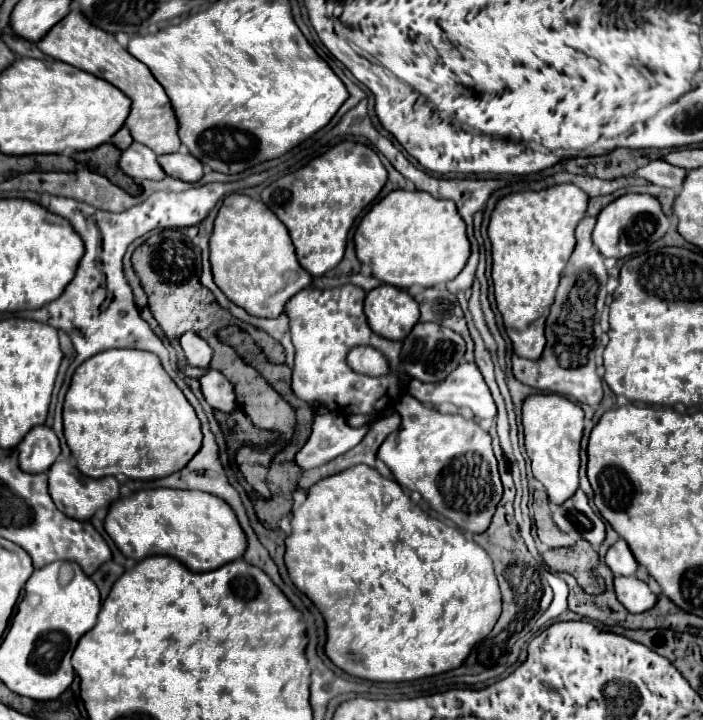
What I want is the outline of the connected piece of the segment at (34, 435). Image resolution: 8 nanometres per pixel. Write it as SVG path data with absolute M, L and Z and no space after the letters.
M38 426L24 436L18 444L18 464L28 474L48 472L60 454L60 444L56 434L48 426Z

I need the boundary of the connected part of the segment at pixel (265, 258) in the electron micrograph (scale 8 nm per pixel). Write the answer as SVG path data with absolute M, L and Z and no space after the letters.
M244 194L226 196L218 210L214 232L210 236L210 264L212 264L214 282L226 294L226 298L236 306L244 308L248 314L260 318L276 318L284 310L286 302L298 290L306 288L312 282L312 276L298 264L286 226L262 202L252 200L250 196Z

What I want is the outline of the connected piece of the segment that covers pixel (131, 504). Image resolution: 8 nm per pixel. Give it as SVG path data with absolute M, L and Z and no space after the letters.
M138 490L130 498L120 498L110 506L104 530L126 558L138 562L156 554L172 556L194 572L216 570L240 560L248 548L246 534L230 504L214 494L196 490Z

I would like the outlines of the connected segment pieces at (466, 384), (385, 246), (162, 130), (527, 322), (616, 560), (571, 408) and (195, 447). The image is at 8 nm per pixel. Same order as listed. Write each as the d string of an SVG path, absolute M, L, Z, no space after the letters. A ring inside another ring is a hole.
M462 362L454 372L450 372L450 376L448 376L446 380L442 380L442 382L438 382L438 384L422 384L422 382L418 382L418 380L410 380L408 392L410 392L414 398L418 398L424 405L432 402L431 406L433 407L440 406L440 402L452 402L454 411L455 408L457 412L459 411L459 408L472 410L471 419L473 419L485 432L488 432L492 427L494 419L479 418L494 418L494 416L496 416L496 404L494 404L494 400L492 400L492 396L490 396L490 390L488 390L486 382L482 380L482 374L480 374L480 370L478 370L476 364ZM418 388L422 388L422 390L418 390ZM424 388L426 388L426 396L420 396L420 394L424 394ZM428 390L430 390L430 396L428 396Z
M394 190L388 196L384 196L380 202L376 202L358 224L354 234L354 244L356 244L358 260L370 266L372 274L380 282L392 284L396 288L410 288L412 284L420 284L420 286L436 286L440 282L446 284L464 270L470 258L466 224L458 216L456 206L450 200L438 200L428 192L420 192L420 190Z
M74 8L62 22L58 22L42 40L38 40L38 48L48 54L54 60L72 64L80 70L86 70L102 80L108 80L116 88L120 88L130 100L132 110L126 120L126 126L130 128L136 142L152 148L158 156L162 154L174 154L180 148L180 136L178 136L178 120L172 110L172 104L162 88L162 84L152 76L152 72L136 60L126 48L122 48L114 34L96 28L80 8Z
M560 184L542 192L522 192L522 194L510 194L502 198L490 218L488 226L488 236L492 242L492 280L494 280L494 296L496 296L496 306L502 314L504 328L508 338L512 340L514 352L520 358L526 360L538 360L546 338L544 338L544 324L550 314L550 306L554 302L554 294L560 284L562 270L566 268L576 236L574 230L578 222L586 216L586 204L588 204L588 194L576 188L574 184Z
M618 540L614 546L610 546L610 550L606 552L606 564L614 572L614 576L634 576L638 570L638 562L634 560L624 540Z
M536 394L528 396L522 406L524 446L532 460L532 474L540 480L548 492L552 504L564 504L580 488L580 440L582 440L584 412L578 404L558 394Z
M110 350L92 356L74 376L64 402L64 436L84 476L94 480L102 476L124 474L132 480L154 480L170 476L184 468L202 446L200 420L172 378L152 352Z

